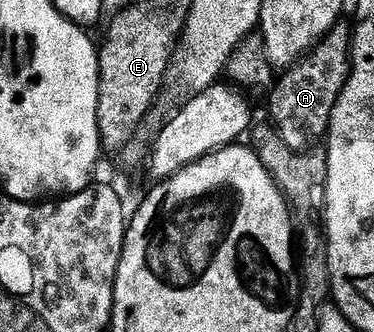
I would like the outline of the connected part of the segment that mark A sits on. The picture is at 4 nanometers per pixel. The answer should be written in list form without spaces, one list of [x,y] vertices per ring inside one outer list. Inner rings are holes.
[[[340,22],[333,25],[319,44],[296,61],[275,84],[271,92],[270,123],[278,132],[281,142],[295,152],[305,152],[316,147],[326,137],[333,110],[345,90],[351,73],[351,42],[353,28],[349,23]]]

